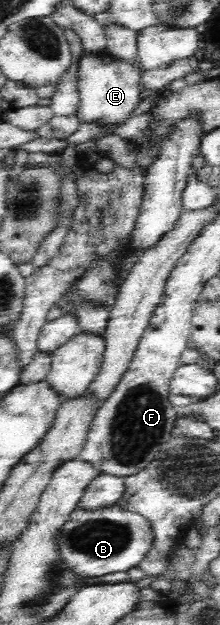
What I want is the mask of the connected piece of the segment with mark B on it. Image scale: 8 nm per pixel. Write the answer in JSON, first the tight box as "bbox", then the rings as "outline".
{"bbox":[62,503,156,577],"outline":[[[120,503],[111,507],[84,510],[77,508],[74,511],[70,523],[66,525],[64,533],[62,533],[62,557],[66,559],[66,564],[74,573],[82,577],[104,577],[104,575],[112,573],[126,573],[133,567],[139,567],[142,561],[146,560],[150,555],[150,551],[154,547],[156,534],[154,534],[154,526],[146,517],[139,513],[132,512],[122,506]]]}

